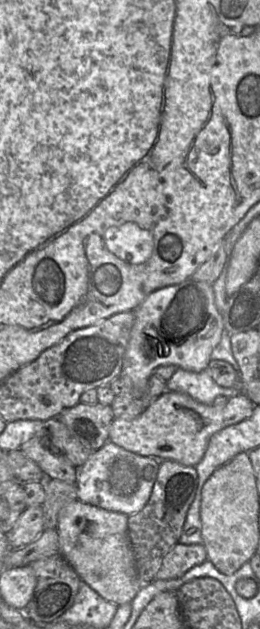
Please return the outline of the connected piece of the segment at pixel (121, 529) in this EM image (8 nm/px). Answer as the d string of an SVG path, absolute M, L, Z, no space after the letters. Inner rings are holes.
M75 500L60 510L56 531L61 556L84 583L118 607L133 600L142 586L128 537L128 515Z

